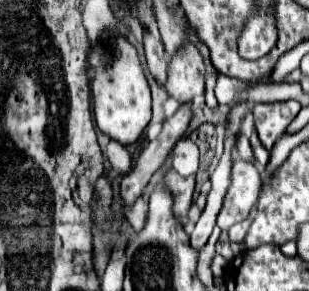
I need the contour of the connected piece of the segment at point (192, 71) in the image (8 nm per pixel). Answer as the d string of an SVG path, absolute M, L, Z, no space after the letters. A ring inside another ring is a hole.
M181 49L181 53L169 63L165 89L179 103L191 103L195 97L203 95L205 75L207 71L201 53L197 49Z

